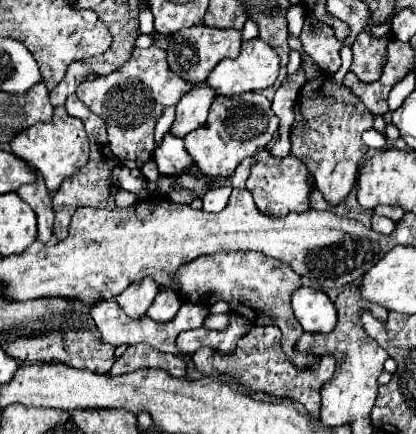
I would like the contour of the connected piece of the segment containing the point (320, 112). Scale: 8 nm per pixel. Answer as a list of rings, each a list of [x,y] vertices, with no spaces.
[[[331,75],[309,79],[299,91],[295,121],[291,125],[291,153],[297,159],[305,161],[305,167],[315,177],[317,189],[331,207],[345,203],[347,195],[351,193],[357,179],[359,163],[367,153],[367,145],[361,141],[361,133],[371,127],[371,111],[367,111],[367,107],[359,97],[353,95],[351,89],[335,85],[331,81]]]

